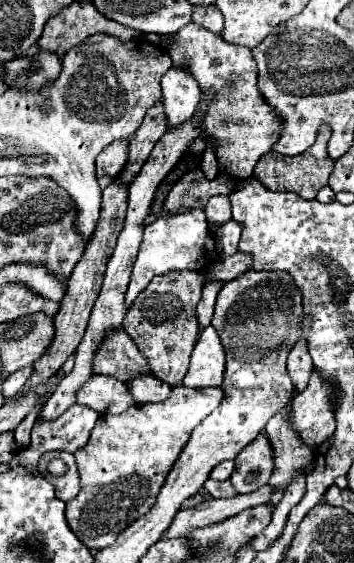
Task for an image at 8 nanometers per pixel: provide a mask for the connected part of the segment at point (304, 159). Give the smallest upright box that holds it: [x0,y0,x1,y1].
[254,126,334,200]

